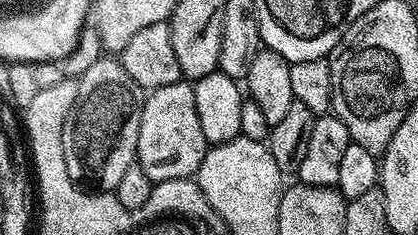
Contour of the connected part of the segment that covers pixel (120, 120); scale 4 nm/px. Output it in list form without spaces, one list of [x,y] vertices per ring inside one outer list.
[[[100,57],[77,79],[77,84],[79,93],[75,105],[63,125],[63,158],[67,160],[67,173],[78,185],[109,193],[123,181],[123,173],[134,166],[147,92],[113,57]]]

